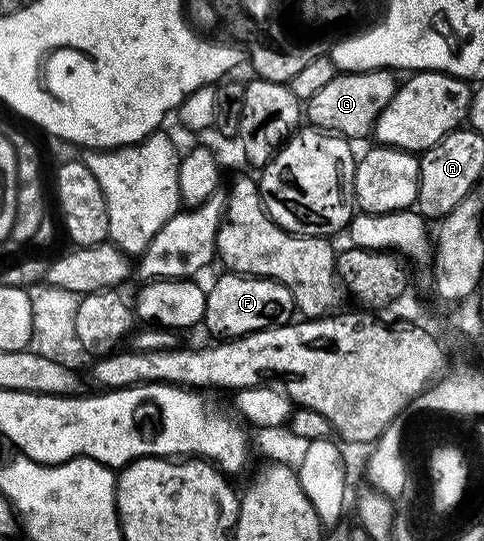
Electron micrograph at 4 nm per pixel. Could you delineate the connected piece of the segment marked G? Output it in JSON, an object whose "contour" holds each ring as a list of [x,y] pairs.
{"contour":[[[388,69],[364,70],[360,73],[336,73],[305,104],[305,118],[312,126],[332,130],[349,140],[369,136],[375,121],[398,90],[398,83]]]}

